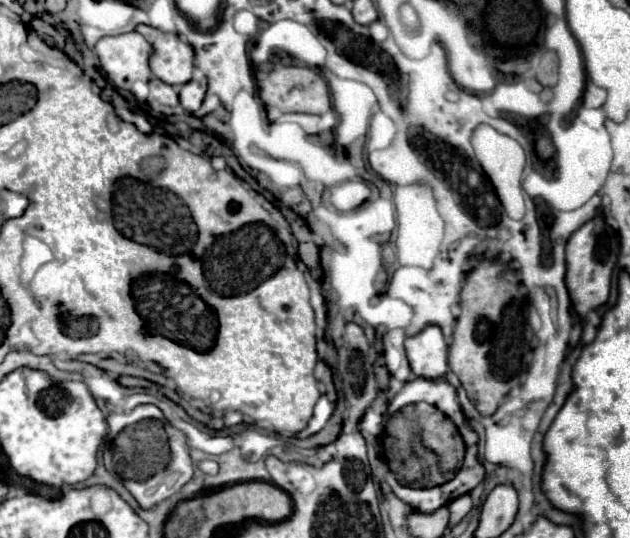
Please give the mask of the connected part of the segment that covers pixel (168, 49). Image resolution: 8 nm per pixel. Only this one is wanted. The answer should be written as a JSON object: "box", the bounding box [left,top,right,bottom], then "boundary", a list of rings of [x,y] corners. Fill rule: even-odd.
{"box":[135,25,195,85],"boundary":[[[137,25],[135,31],[141,33],[153,47],[149,67],[155,77],[169,85],[183,85],[191,79],[195,51],[189,43],[181,41],[175,33],[165,33],[149,25]]]}

